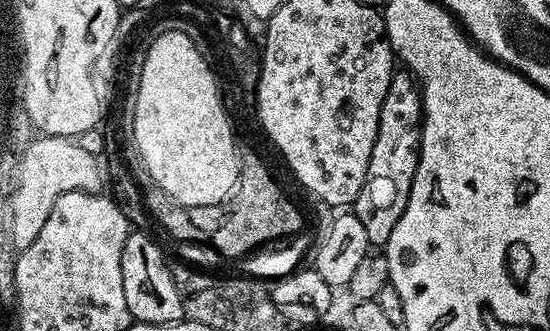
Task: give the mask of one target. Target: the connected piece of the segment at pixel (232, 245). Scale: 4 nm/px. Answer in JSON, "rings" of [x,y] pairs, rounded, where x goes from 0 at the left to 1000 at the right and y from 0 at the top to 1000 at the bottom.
{"rings":[[[436,447],[433,468],[431,553],[415,595],[395,613],[345,622],[340,644],[353,683],[367,695],[376,740],[384,737],[405,776],[440,782],[491,743],[491,728],[507,734],[515,728],[513,716],[536,716],[553,680],[542,625],[515,586],[513,565],[485,514],[484,492],[456,450]]]}

